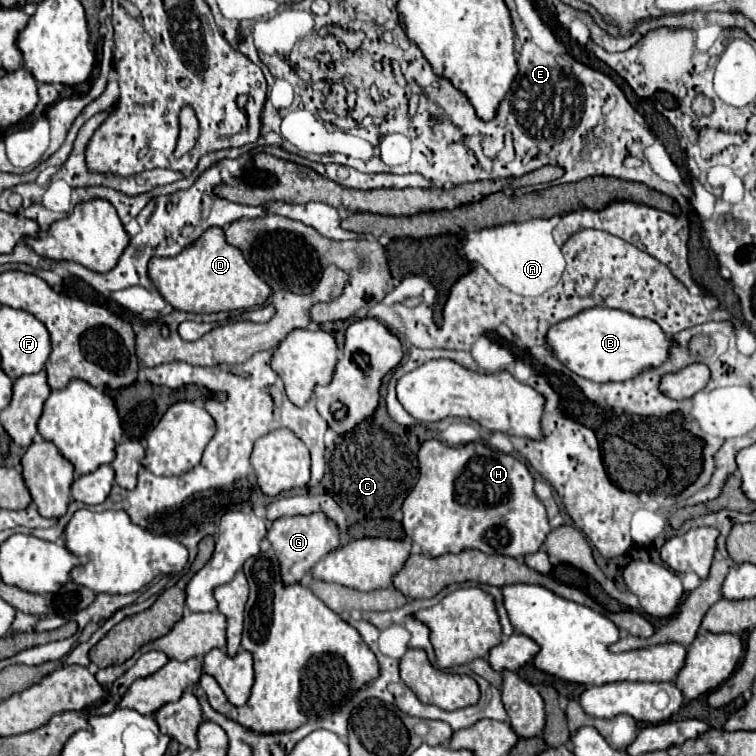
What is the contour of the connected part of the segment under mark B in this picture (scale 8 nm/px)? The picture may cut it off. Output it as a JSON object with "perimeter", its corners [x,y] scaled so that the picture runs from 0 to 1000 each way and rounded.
{"perimeter":[[[776,407],[758,421],[742,423],[724,437],[721,452],[745,484],[784,505],[832,503],[858,484],[877,481],[888,455],[893,455],[864,423],[808,407]]]}

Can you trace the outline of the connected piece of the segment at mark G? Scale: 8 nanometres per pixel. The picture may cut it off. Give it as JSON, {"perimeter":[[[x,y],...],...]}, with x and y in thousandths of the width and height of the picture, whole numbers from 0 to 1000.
{"perimeter":[[[417,677],[411,683],[385,683],[385,685],[361,688],[358,698],[353,704],[353,714],[358,717],[358,725],[369,741],[374,775],[393,772],[401,765],[401,759],[417,749],[417,743],[422,738],[427,738],[430,733],[435,733],[438,728],[446,728],[451,722],[448,701],[425,677]]]}

